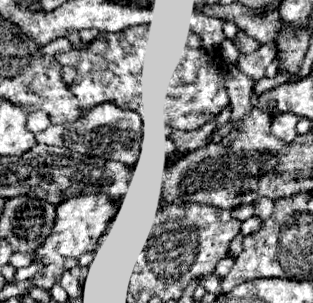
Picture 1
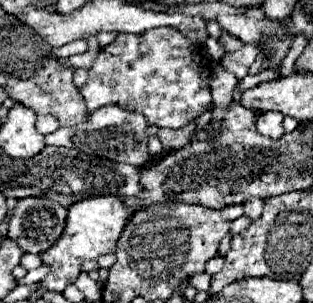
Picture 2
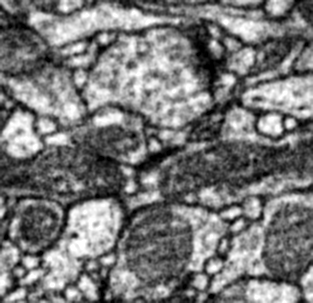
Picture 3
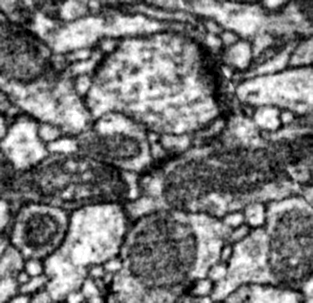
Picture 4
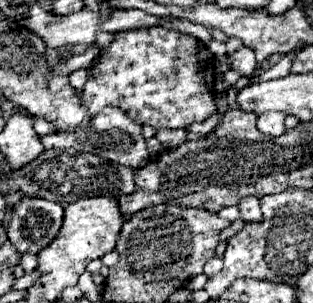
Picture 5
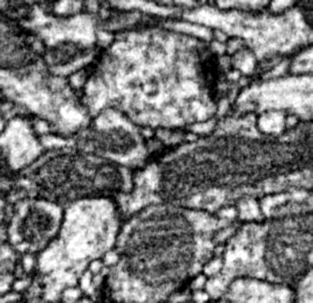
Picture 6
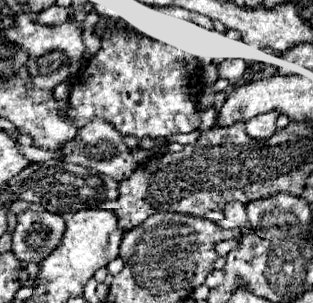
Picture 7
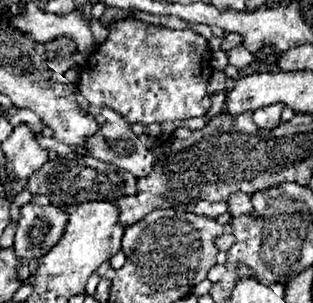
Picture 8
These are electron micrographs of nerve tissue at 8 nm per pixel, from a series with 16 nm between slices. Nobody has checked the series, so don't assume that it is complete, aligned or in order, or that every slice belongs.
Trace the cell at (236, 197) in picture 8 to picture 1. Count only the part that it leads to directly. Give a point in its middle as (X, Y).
(263, 208)

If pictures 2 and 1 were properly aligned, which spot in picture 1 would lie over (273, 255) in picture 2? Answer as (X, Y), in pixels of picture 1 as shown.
(286, 256)

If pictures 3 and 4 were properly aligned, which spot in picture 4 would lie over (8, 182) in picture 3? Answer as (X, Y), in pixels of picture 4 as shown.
(12, 188)

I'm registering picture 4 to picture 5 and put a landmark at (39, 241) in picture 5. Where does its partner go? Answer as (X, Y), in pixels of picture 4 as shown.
(43, 247)

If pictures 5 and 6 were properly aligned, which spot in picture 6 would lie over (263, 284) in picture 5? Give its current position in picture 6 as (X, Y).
(263, 284)

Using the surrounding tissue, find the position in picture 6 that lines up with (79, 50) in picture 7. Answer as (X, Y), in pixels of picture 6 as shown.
(92, 43)

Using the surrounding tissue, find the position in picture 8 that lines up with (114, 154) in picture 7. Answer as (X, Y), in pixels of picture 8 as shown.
(134, 150)

